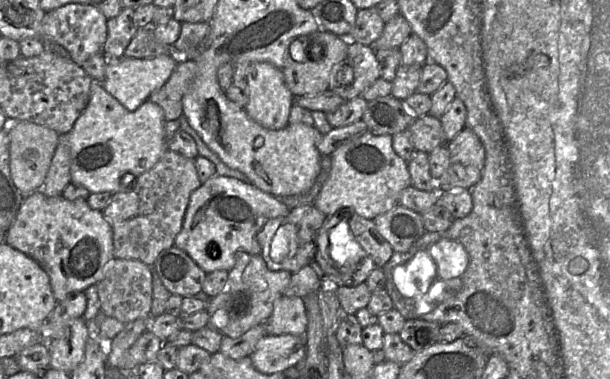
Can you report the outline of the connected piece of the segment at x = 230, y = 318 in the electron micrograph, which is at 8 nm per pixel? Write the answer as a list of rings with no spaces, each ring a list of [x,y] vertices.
[[[237,252],[235,265],[228,272],[228,280],[223,290],[207,304],[209,325],[224,336],[239,337],[252,327],[265,323],[271,316],[275,301],[283,295],[292,273],[268,269],[260,256]]]

